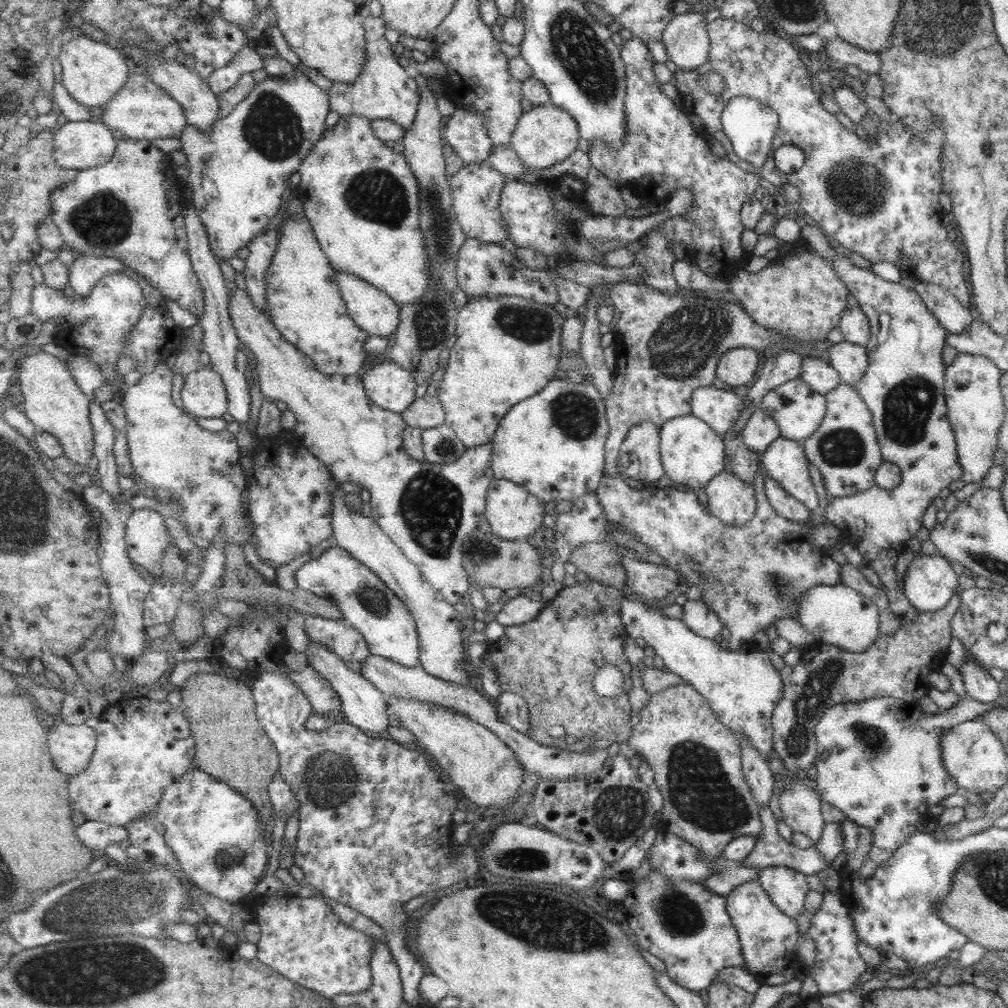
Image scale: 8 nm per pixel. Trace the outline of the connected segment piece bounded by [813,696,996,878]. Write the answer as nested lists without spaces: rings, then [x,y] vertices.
[[[887,696],[874,697],[834,704],[824,710],[825,716],[822,716],[816,726],[814,735],[818,753],[813,766],[816,767],[817,793],[821,800],[836,806],[848,819],[858,826],[868,828],[872,834],[872,847],[860,871],[860,876],[864,878],[872,876],[902,844],[906,844],[906,838],[916,832],[918,822],[934,819],[928,815],[928,808],[940,805],[944,798],[961,791],[942,761],[940,736],[962,722],[975,720],[986,711],[996,708],[996,704],[964,696],[954,706],[940,710],[937,714],[925,713],[921,708],[918,702],[906,702]]]

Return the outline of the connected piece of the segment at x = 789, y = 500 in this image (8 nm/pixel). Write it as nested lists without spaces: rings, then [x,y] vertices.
[[[770,476],[764,478],[764,489],[766,489],[766,497],[768,502],[774,507],[774,510],[780,516],[786,517],[796,524],[810,523],[810,509],[793,496],[790,496],[776,480],[772,480]]]

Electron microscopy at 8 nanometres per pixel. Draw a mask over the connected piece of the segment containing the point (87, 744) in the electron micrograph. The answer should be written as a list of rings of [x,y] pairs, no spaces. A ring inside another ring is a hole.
[[[60,723],[49,730],[50,748],[57,767],[71,776],[90,767],[97,751],[98,731],[86,724]]]

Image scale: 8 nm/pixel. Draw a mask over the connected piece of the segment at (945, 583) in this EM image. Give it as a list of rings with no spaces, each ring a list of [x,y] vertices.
[[[921,554],[908,564],[906,572],[900,582],[904,583],[903,594],[916,611],[931,613],[945,608],[948,602],[956,595],[958,584],[958,575],[946,561],[943,556],[938,554]]]

